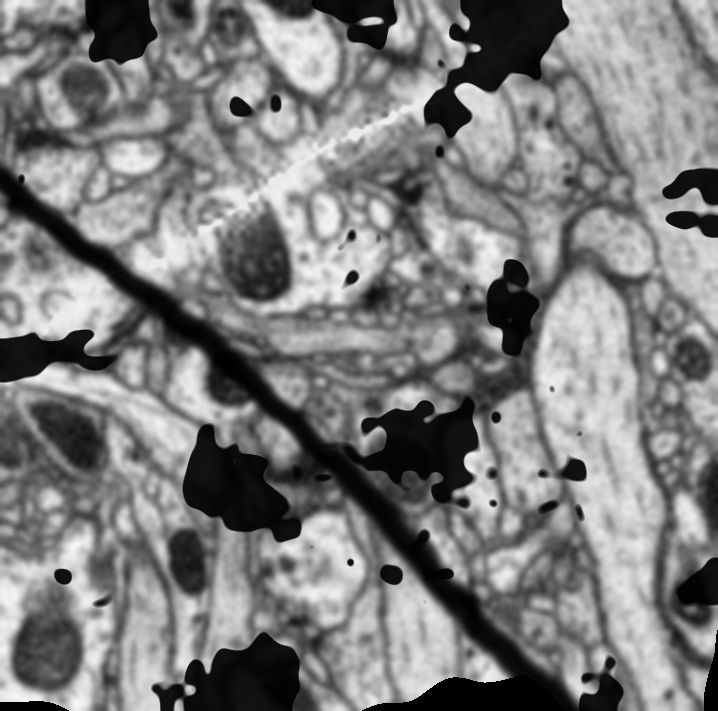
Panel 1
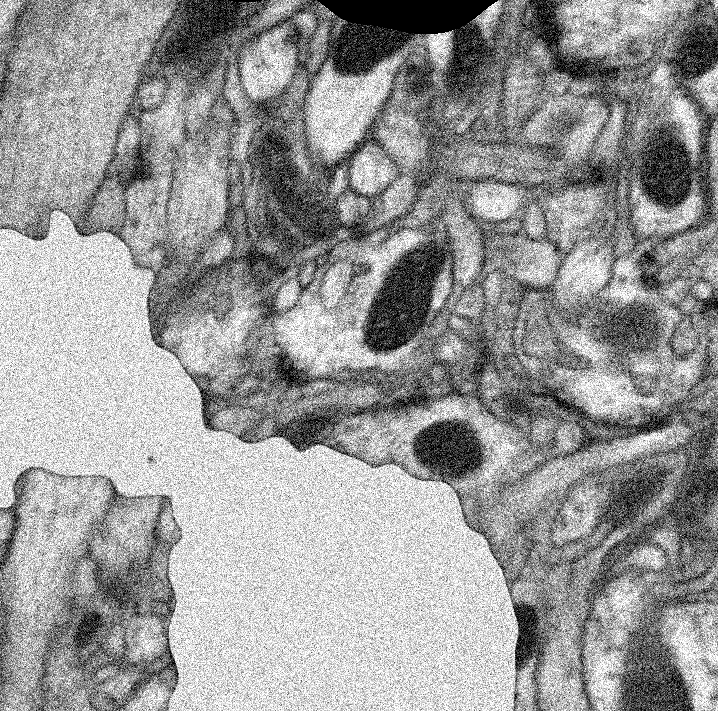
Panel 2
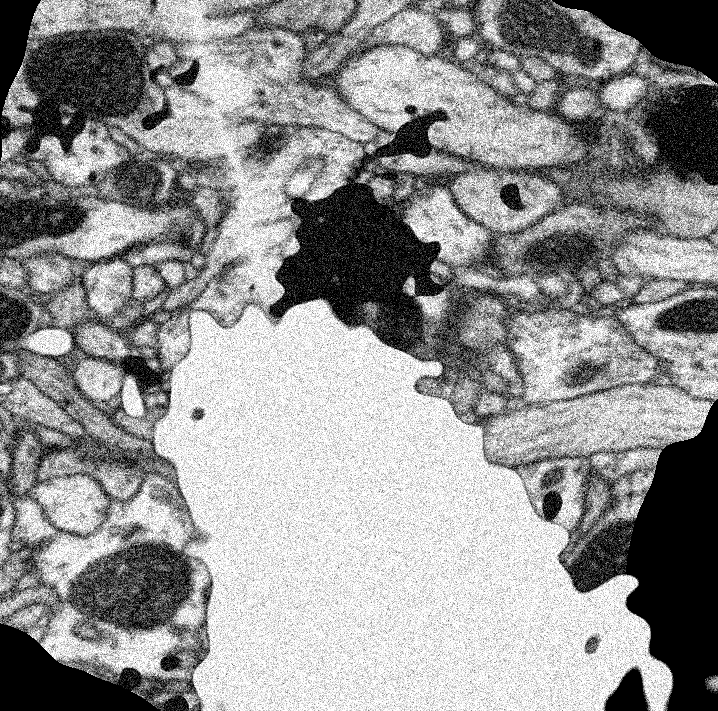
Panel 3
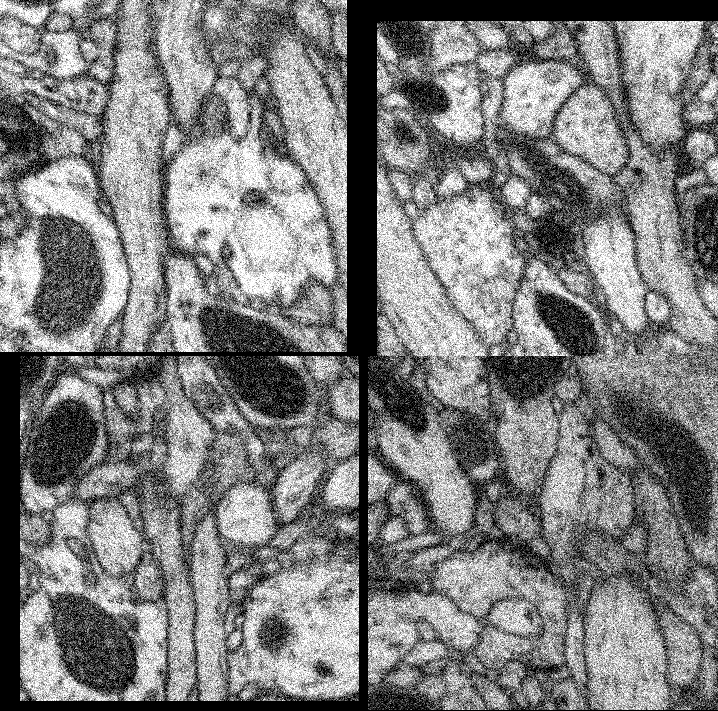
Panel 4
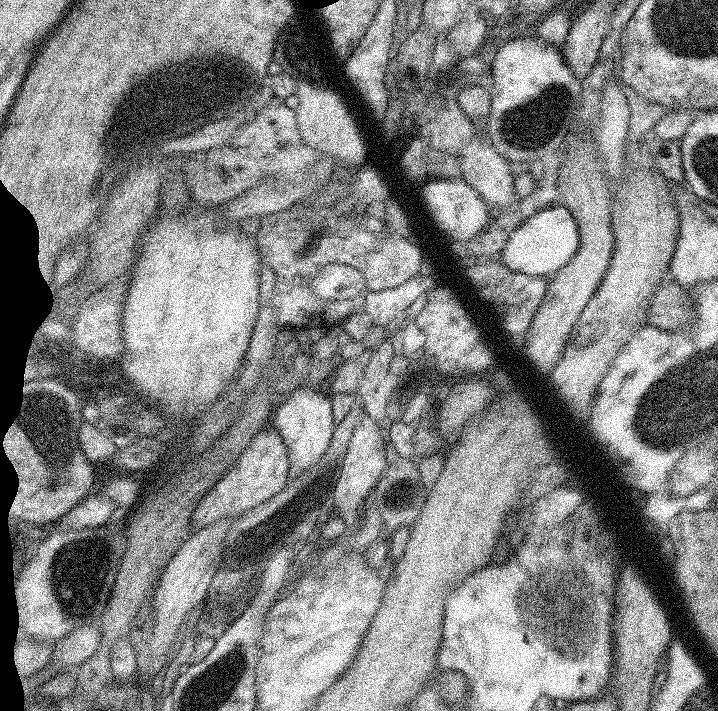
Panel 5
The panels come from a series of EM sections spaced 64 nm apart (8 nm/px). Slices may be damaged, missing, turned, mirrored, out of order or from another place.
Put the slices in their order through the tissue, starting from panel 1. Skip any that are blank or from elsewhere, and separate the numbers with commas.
1, 2, 3, 4, 5

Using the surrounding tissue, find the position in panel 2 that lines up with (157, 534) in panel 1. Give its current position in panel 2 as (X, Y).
(548, 605)

